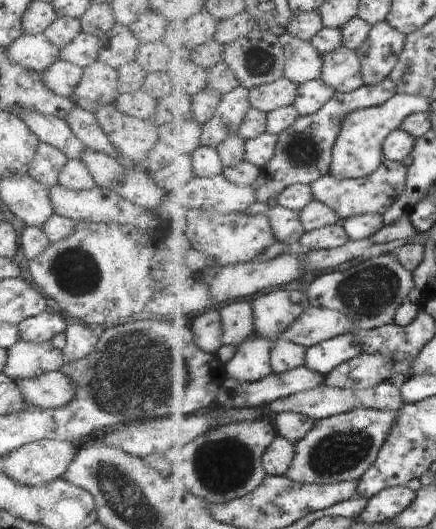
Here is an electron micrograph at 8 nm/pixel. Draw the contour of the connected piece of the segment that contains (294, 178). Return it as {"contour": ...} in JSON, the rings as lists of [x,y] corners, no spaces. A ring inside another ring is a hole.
{"contour":[[[393,78],[383,80],[381,84],[367,84],[359,90],[351,93],[343,93],[338,91],[338,94],[317,114],[311,116],[301,116],[291,128],[287,128],[281,136],[279,136],[279,148],[275,160],[263,169],[262,177],[254,185],[257,188],[257,196],[259,202],[268,204],[270,208],[278,206],[277,196],[293,186],[300,183],[305,185],[313,185],[319,178],[323,178],[331,173],[333,165],[333,152],[337,145],[337,140],[345,118],[349,114],[353,114],[355,110],[361,108],[370,108],[375,106],[383,106],[387,104],[393,96],[399,93],[399,86]]]}

